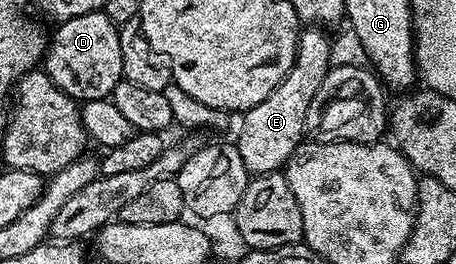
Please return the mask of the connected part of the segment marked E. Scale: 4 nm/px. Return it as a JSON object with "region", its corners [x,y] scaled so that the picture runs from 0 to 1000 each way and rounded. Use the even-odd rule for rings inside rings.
{"region":[[[673,102],[656,129],[656,174],[643,254],[625,299],[564,405],[531,432],[533,477],[524,489],[524,583],[537,617],[544,659],[610,655],[627,629],[654,549],[667,545],[669,420],[695,360],[695,330],[713,284],[730,258],[726,231],[726,155],[700,102]]]}

